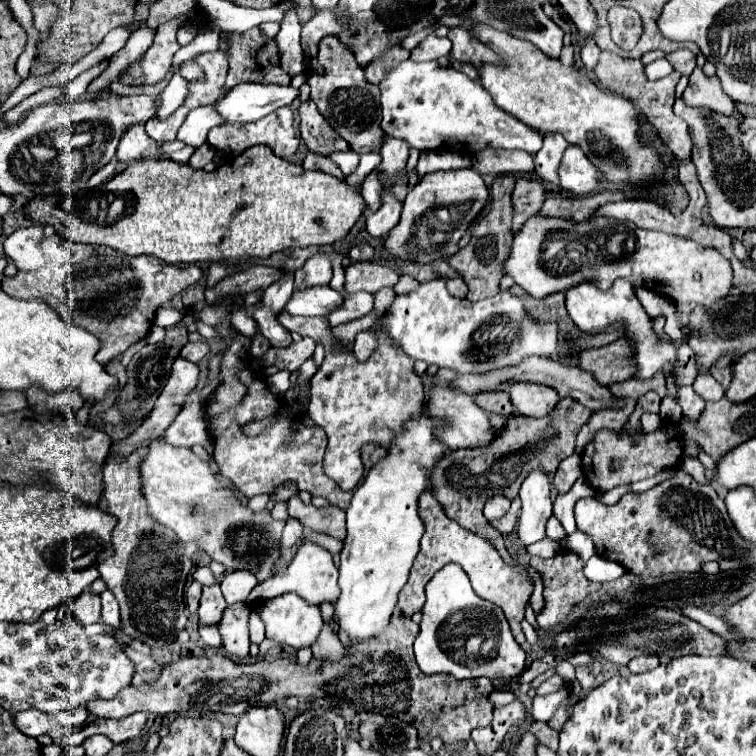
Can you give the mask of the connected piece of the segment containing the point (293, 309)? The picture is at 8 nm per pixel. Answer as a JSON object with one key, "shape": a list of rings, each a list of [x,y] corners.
{"shape":[[[309,286],[295,290],[291,300],[285,304],[285,312],[295,316],[329,316],[335,308],[343,304],[343,296],[331,286]]]}

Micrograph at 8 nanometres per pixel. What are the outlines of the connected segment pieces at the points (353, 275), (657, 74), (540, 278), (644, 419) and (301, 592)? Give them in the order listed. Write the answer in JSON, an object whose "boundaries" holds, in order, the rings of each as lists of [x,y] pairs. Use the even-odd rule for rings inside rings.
{"boundaries":[[[[353,262],[345,268],[345,290],[347,292],[379,292],[385,286],[395,286],[399,274],[381,262]]],[[[659,58],[659,60],[651,62],[651,64],[647,64],[645,72],[647,72],[647,78],[649,80],[659,80],[659,78],[665,78],[667,74],[671,74],[673,72],[673,66],[665,58]]],[[[533,216],[531,220],[525,222],[525,226],[521,228],[519,234],[515,234],[513,238],[513,246],[511,246],[511,256],[509,260],[505,262],[505,270],[509,276],[515,278],[515,282],[525,290],[529,292],[533,298],[545,298],[549,294],[555,294],[555,292],[565,292],[571,288],[571,278],[569,276],[553,276],[549,274],[545,268],[543,268],[543,244],[547,240],[547,236],[551,232],[557,232],[557,230],[565,230],[565,232],[573,232],[573,234],[581,234],[581,236],[589,236],[593,232],[599,232],[601,228],[613,224],[611,218],[591,218],[587,222],[581,222],[581,224],[571,224],[571,222],[563,222],[563,220],[557,220],[557,218],[541,218],[541,216]]],[[[646,412],[641,416],[640,422],[643,431],[651,433],[659,429],[661,418],[656,413]]],[[[303,542],[293,558],[293,562],[289,564],[287,572],[285,574],[277,574],[273,578],[269,578],[267,582],[263,584],[257,584],[255,590],[251,592],[251,600],[253,602],[259,602],[259,600],[269,600],[269,598],[275,598],[275,596],[281,596],[285,592],[295,592],[297,596],[309,600],[311,604],[321,604],[325,600],[329,602],[335,602],[339,598],[339,584],[337,584],[337,578],[339,578],[339,570],[337,566],[333,564],[333,556],[329,550],[325,550],[323,546],[315,544],[315,542]]]]}

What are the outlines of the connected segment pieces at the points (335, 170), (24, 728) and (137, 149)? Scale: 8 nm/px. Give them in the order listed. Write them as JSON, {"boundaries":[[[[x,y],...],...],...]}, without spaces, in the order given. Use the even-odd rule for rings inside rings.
{"boundaries":[[[[313,152],[307,154],[303,168],[305,168],[305,170],[321,170],[321,172],[325,172],[325,174],[337,176],[339,180],[345,178],[345,174],[339,170],[339,166],[337,166],[333,160],[329,160],[329,158],[321,156],[321,154],[313,154]]],[[[41,710],[17,712],[15,720],[17,720],[17,728],[31,738],[37,738],[37,736],[51,732],[51,718],[49,718],[49,714],[41,712]]],[[[133,126],[129,132],[125,132],[125,138],[121,138],[117,158],[121,162],[137,162],[137,160],[147,160],[147,158],[163,158],[165,154],[161,152],[163,144],[157,144],[151,140],[145,132],[145,126]]]]}

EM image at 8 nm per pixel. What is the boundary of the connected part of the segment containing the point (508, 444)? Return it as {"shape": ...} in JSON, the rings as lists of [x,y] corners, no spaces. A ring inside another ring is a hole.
{"shape":[[[563,398],[561,404],[557,404],[557,412],[553,416],[541,418],[541,426],[537,424],[539,420],[531,418],[511,418],[511,426],[497,436],[493,442],[493,448],[481,448],[481,450],[465,450],[463,452],[447,452],[447,456],[437,464],[433,472],[433,496],[439,500],[439,504],[445,508],[447,516],[457,520],[465,530],[489,540],[493,548],[511,564],[512,567],[522,567],[526,573],[533,578],[534,591],[530,599],[530,604],[534,613],[538,615],[544,607],[543,580],[541,575],[528,564],[519,564],[505,550],[503,538],[495,528],[485,528],[485,516],[483,516],[483,506],[491,496],[505,494],[507,498],[515,498],[519,494],[519,486],[525,480],[527,472],[533,470],[533,466],[545,468],[549,476],[555,476],[557,466],[561,460],[569,458],[575,448],[575,436],[591,416],[591,410],[583,410],[581,404],[575,400]]]}

